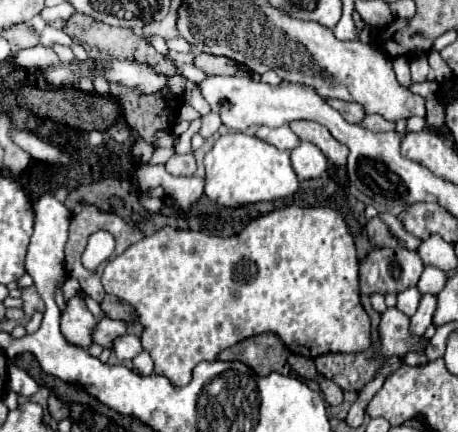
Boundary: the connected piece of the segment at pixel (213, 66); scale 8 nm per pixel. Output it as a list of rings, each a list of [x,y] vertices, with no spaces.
[[[199,54],[193,64],[201,68],[207,76],[232,76],[239,72],[238,64],[225,56]]]

